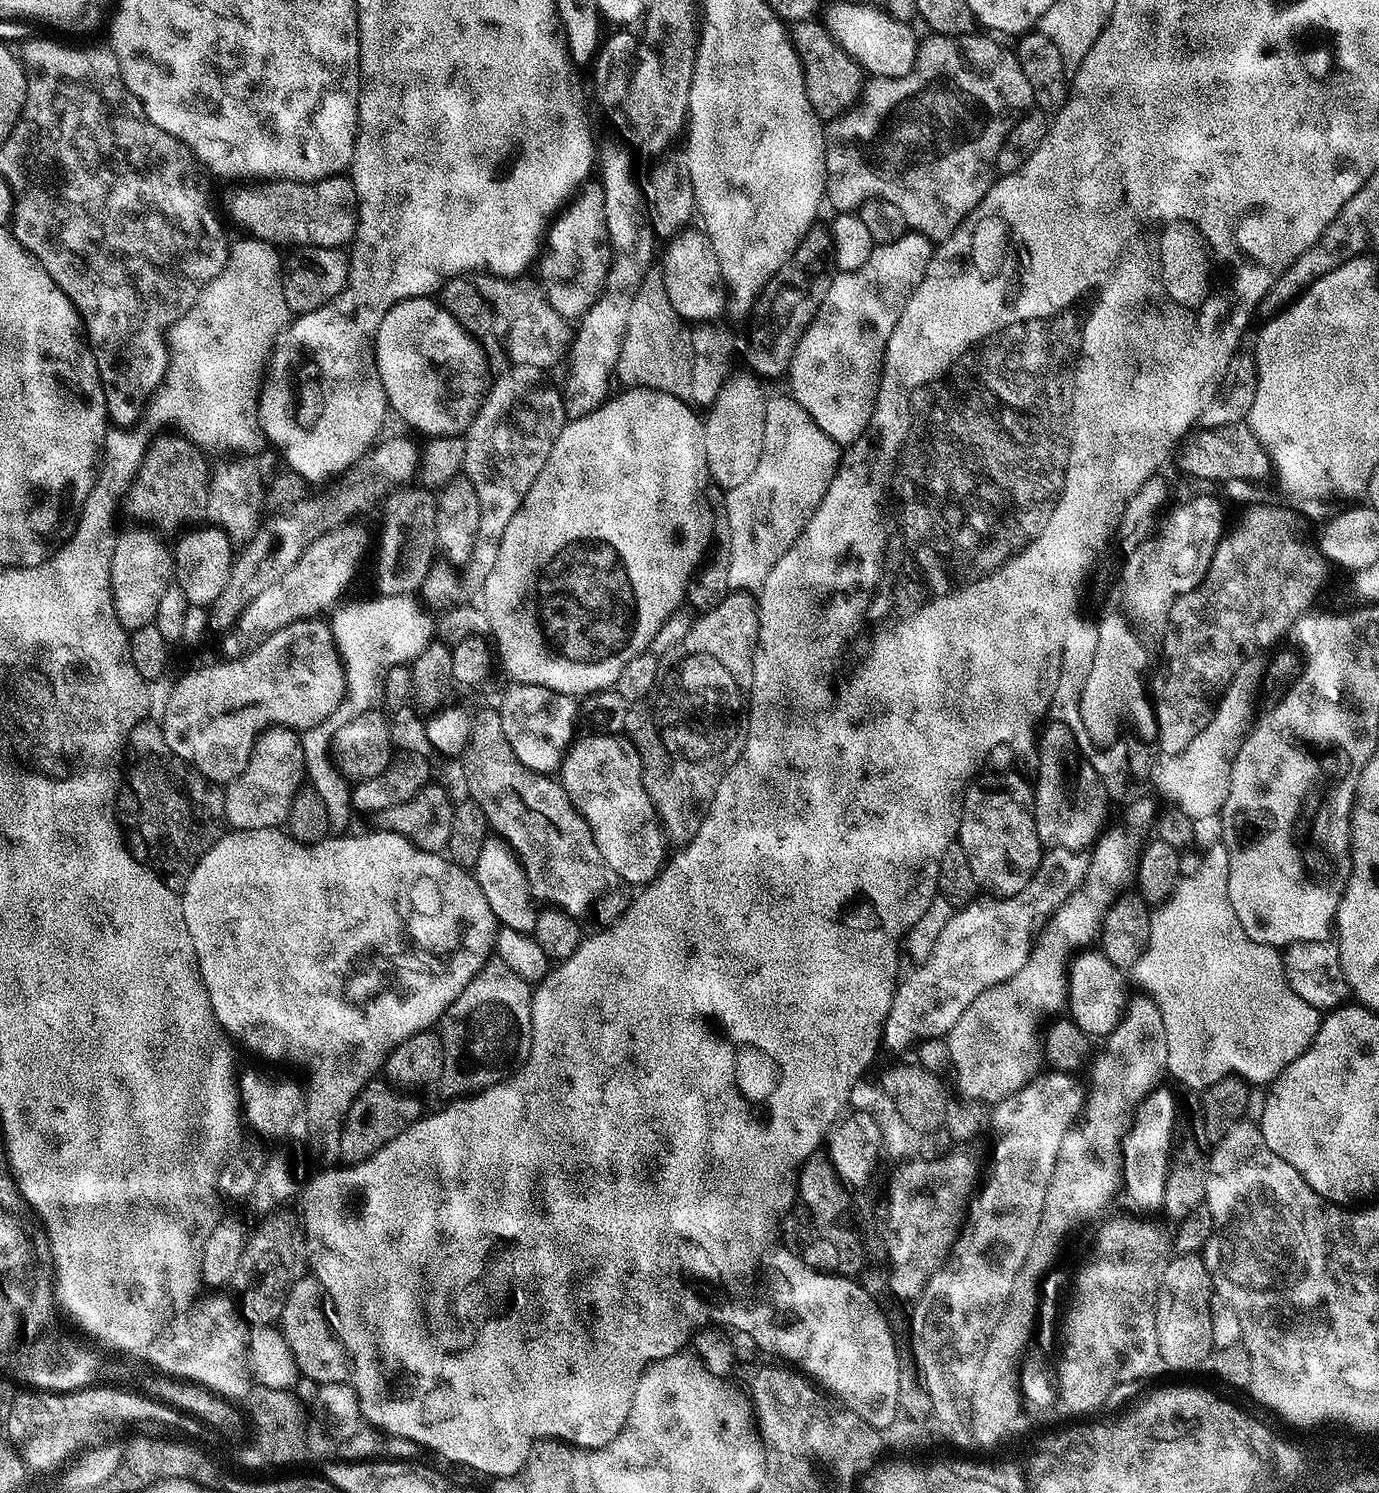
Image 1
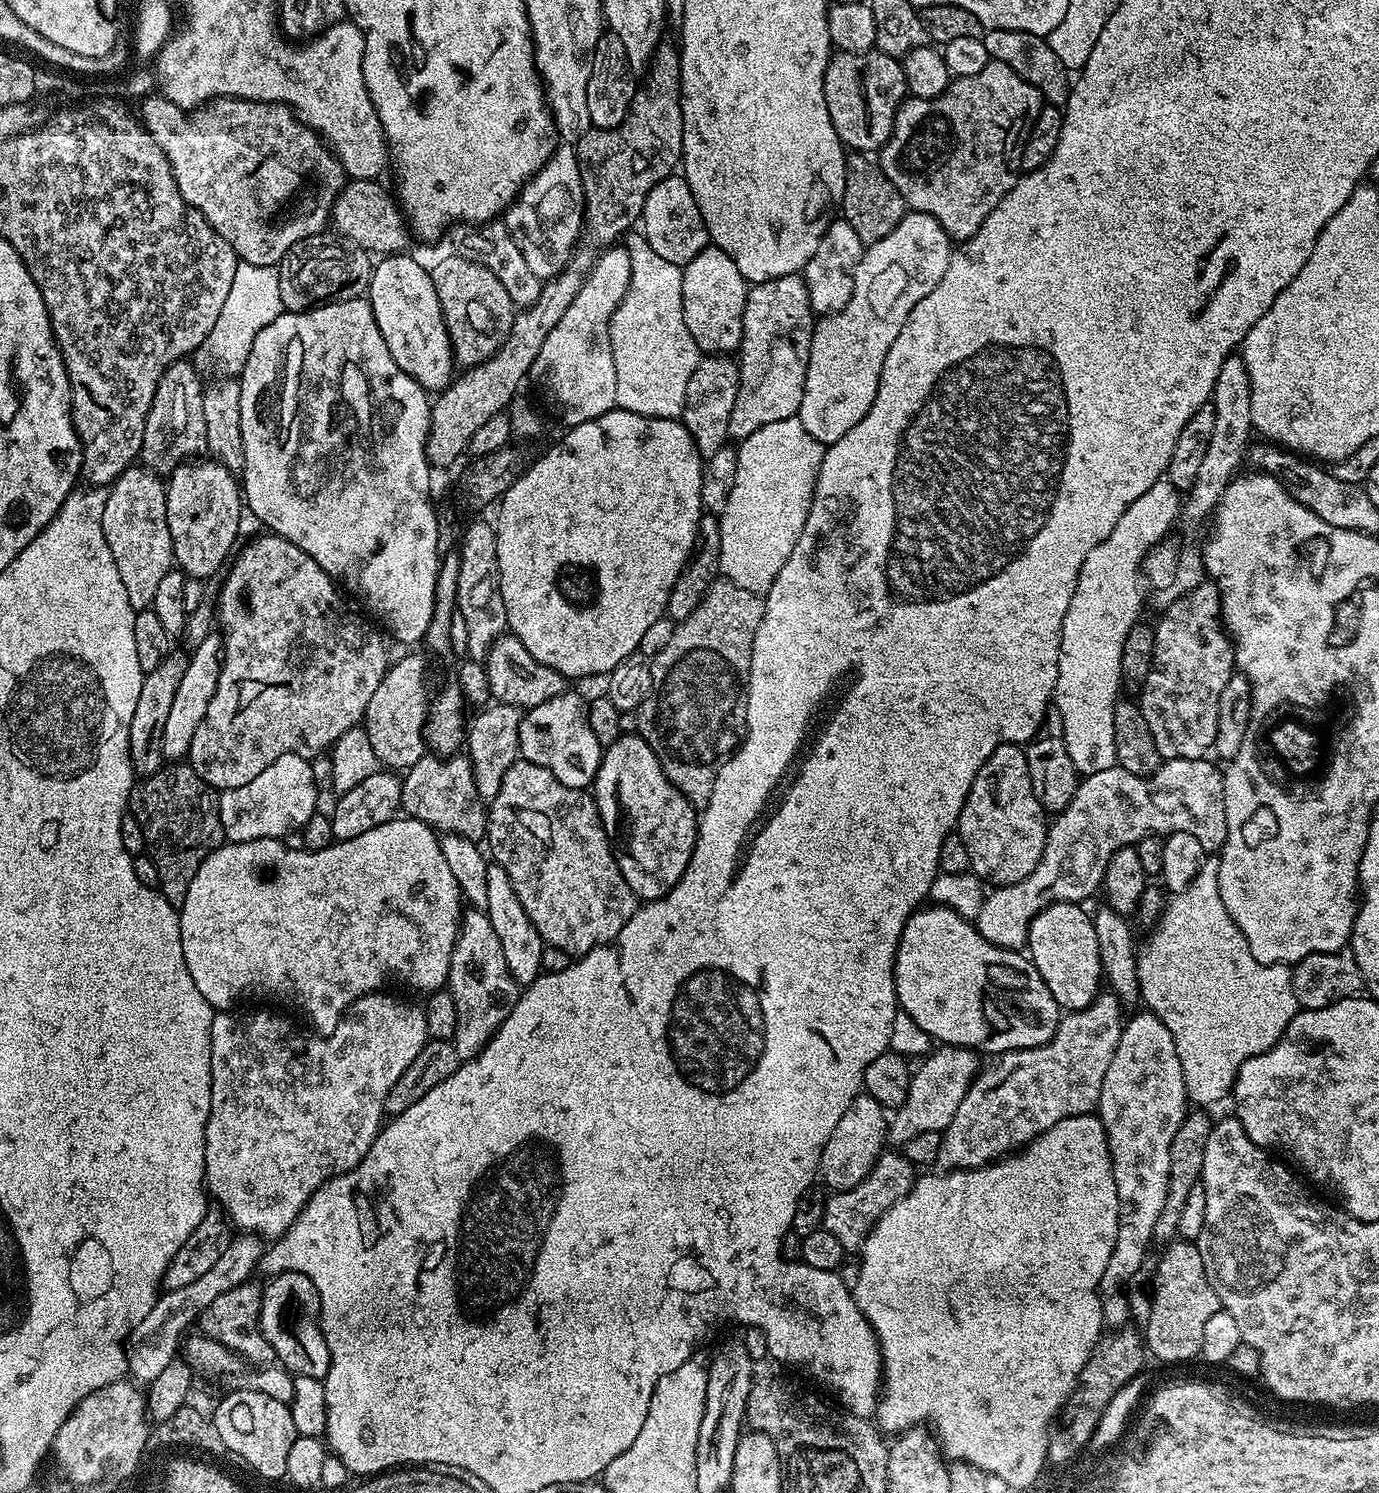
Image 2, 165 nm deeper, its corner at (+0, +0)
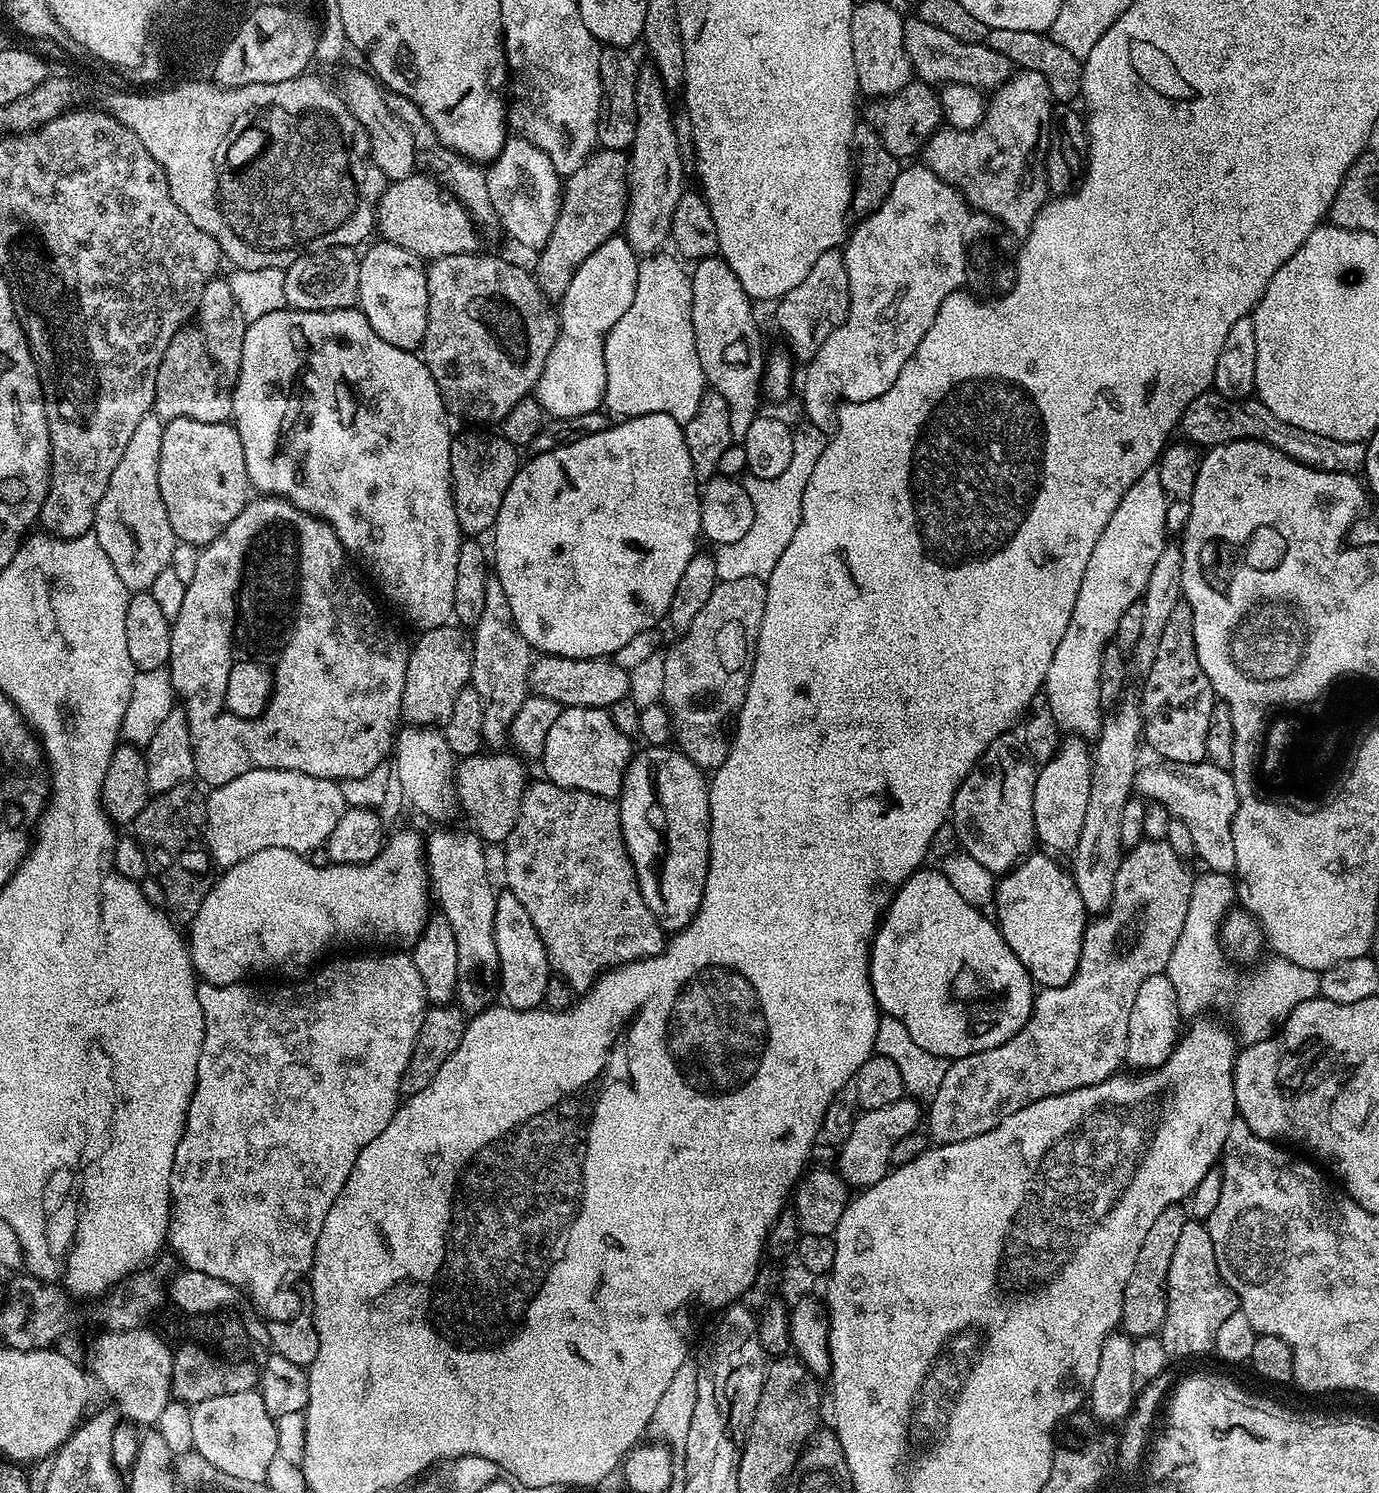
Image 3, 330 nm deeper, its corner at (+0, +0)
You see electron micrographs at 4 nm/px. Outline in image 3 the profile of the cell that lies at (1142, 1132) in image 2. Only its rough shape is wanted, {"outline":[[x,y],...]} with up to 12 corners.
{"outline":[[1166,974],[1146,978],[1130,1009],[1127,1063],[1162,1066],[1182,1013]]}

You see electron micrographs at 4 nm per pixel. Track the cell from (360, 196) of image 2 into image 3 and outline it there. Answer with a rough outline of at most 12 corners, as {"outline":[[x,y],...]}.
{"outline":[[423,174],[376,207],[387,243],[425,262],[481,247],[452,193]]}

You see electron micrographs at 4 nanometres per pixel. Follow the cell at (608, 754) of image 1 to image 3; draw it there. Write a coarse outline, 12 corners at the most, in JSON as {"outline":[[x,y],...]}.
{"outline":[[675,746],[633,755],[618,807],[665,933],[698,914],[709,781]]}

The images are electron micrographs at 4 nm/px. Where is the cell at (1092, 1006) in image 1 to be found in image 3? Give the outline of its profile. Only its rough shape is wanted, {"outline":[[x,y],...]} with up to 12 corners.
{"outline":[[1029,854],[995,923],[1033,981],[1066,986],[1090,923],[1071,871]]}

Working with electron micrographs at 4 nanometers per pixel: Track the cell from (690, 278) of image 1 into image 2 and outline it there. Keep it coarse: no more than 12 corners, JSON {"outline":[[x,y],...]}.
{"outline":[[715,246],[683,265],[682,318],[704,354],[742,342],[749,283]]}

